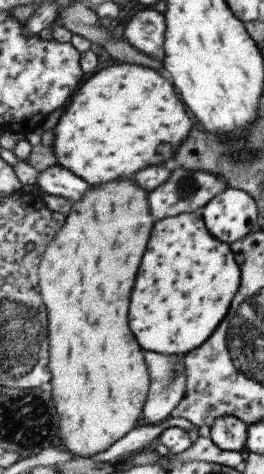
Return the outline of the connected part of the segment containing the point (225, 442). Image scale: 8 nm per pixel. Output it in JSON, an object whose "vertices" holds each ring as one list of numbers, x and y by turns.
{"vertices":[[216,417,210,425,209,439,220,450,240,452,245,450,247,427,236,417]]}

